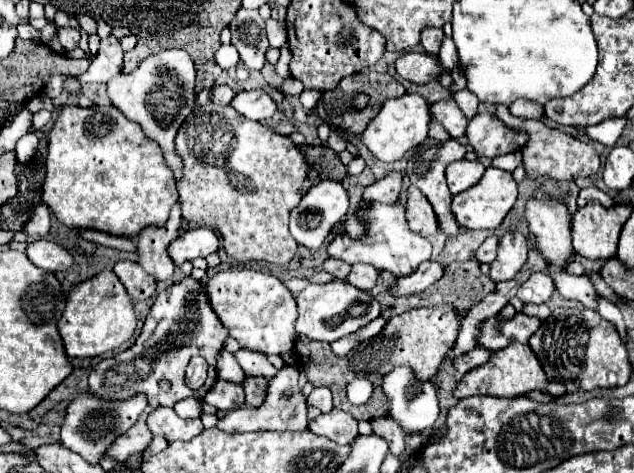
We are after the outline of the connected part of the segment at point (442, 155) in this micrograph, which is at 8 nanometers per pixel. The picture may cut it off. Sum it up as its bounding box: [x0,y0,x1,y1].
[407,137,467,237]

